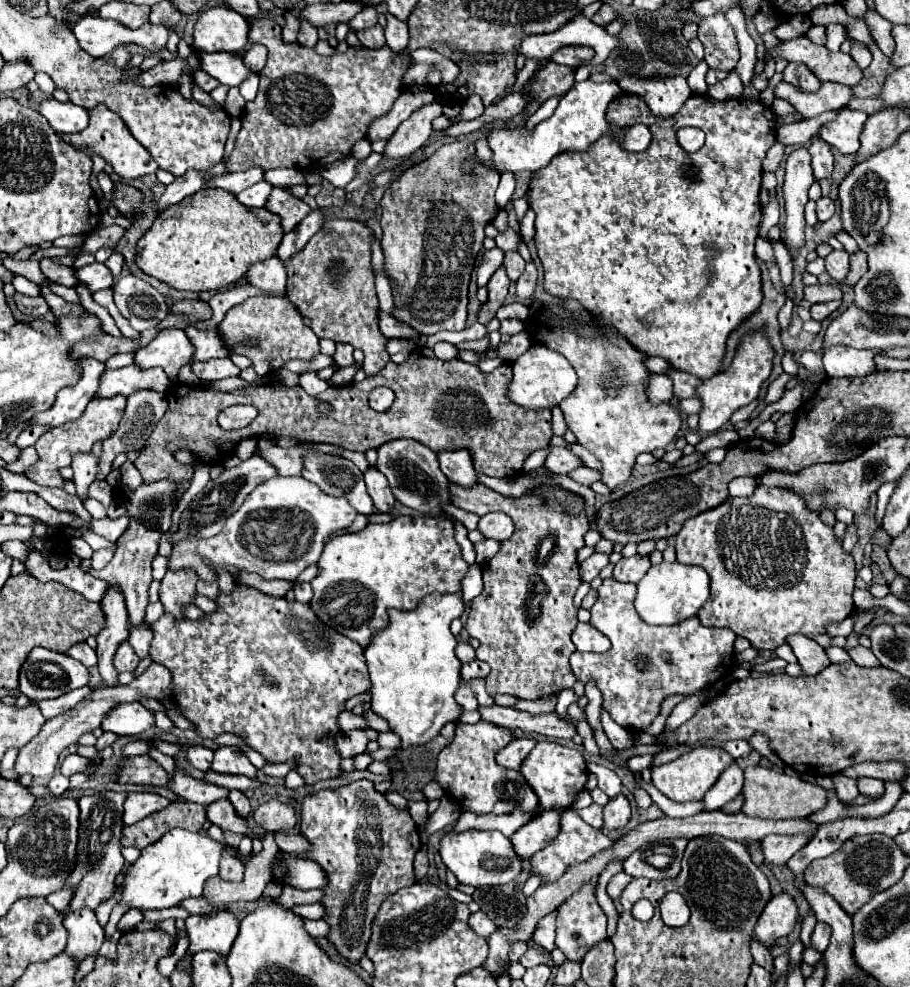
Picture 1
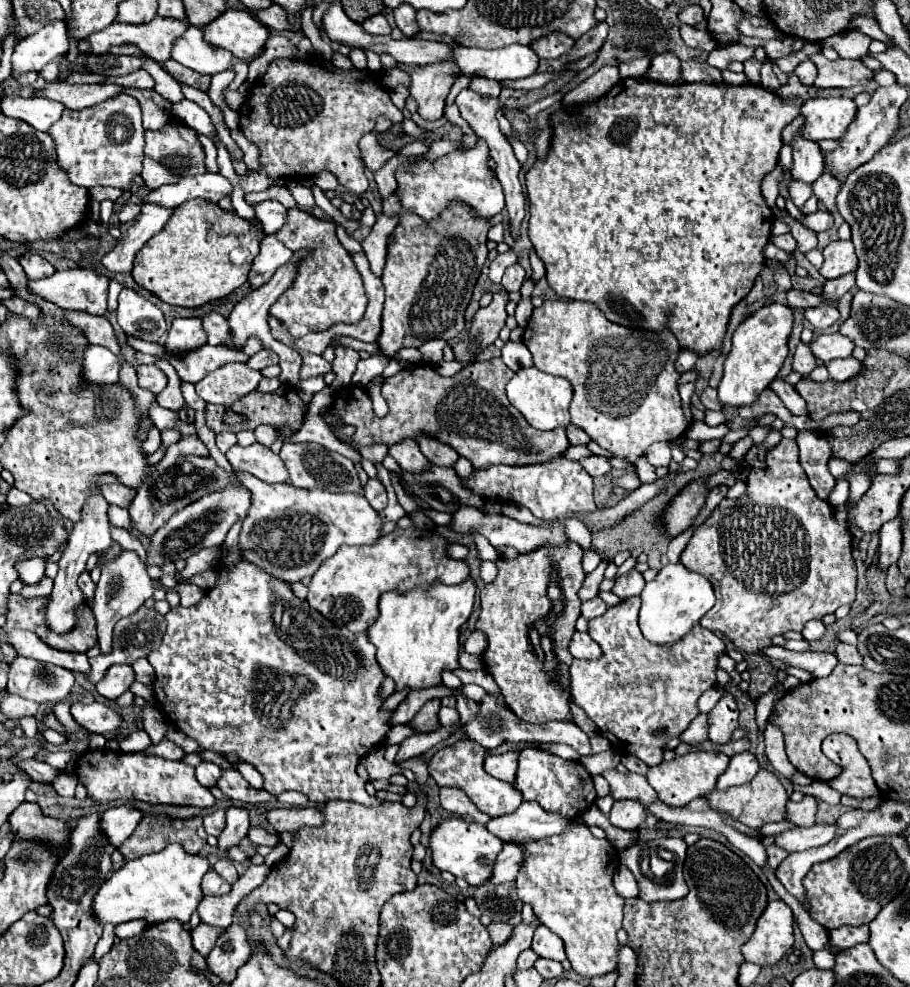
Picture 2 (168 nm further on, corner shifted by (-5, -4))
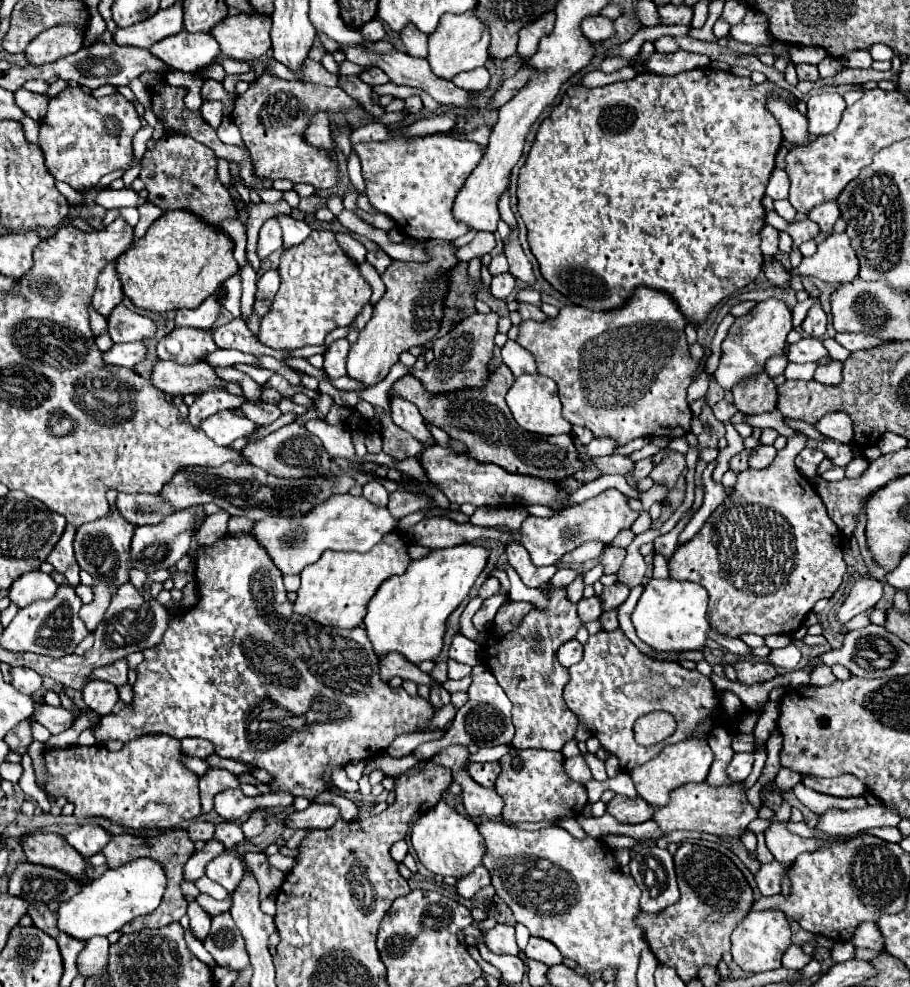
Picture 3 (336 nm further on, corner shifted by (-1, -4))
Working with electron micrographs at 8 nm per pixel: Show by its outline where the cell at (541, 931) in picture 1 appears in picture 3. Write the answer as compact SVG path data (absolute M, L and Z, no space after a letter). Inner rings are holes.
M530 937L528 947L526 947L526 955L534 961L540 961L544 965L560 965L562 963L562 953L546 939L538 939L538 937Z

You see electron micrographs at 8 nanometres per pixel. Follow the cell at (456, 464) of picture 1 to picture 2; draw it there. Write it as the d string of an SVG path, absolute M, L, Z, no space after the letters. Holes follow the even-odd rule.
M420 437L418 439L420 451L430 459L430 463L438 465L438 467L454 467L458 461L458 453L452 447L446 447L444 443L438 443L432 437Z

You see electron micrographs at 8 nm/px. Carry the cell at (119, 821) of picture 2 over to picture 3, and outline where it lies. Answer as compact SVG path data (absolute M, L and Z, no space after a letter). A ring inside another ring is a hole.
M82 825L78 829L74 829L72 833L64 835L66 843L70 843L82 857L90 857L94 853L98 853L110 839L110 835L96 825Z

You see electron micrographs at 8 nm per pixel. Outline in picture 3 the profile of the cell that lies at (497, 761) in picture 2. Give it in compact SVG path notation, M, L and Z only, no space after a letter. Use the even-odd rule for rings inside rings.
M472 763L468 765L468 775L482 787L494 787L494 779L498 777L498 763Z

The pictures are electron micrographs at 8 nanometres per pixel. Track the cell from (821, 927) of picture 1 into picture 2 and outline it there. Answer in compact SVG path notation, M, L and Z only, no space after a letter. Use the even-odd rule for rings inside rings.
M860 925L860 927L838 927L828 931L828 945L836 947L836 949L848 949L854 947L856 943L864 943L868 941L868 927Z

